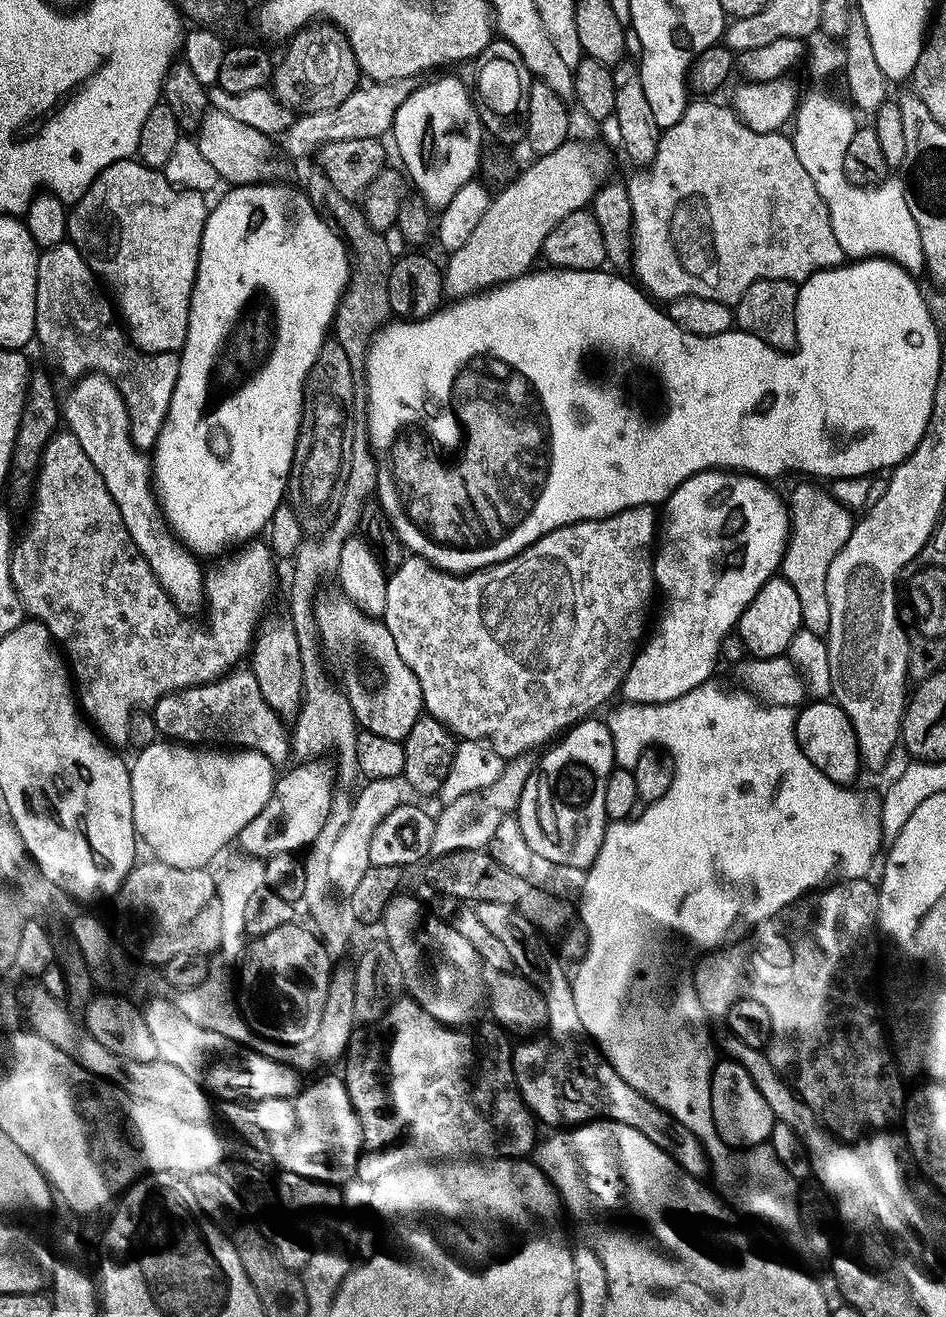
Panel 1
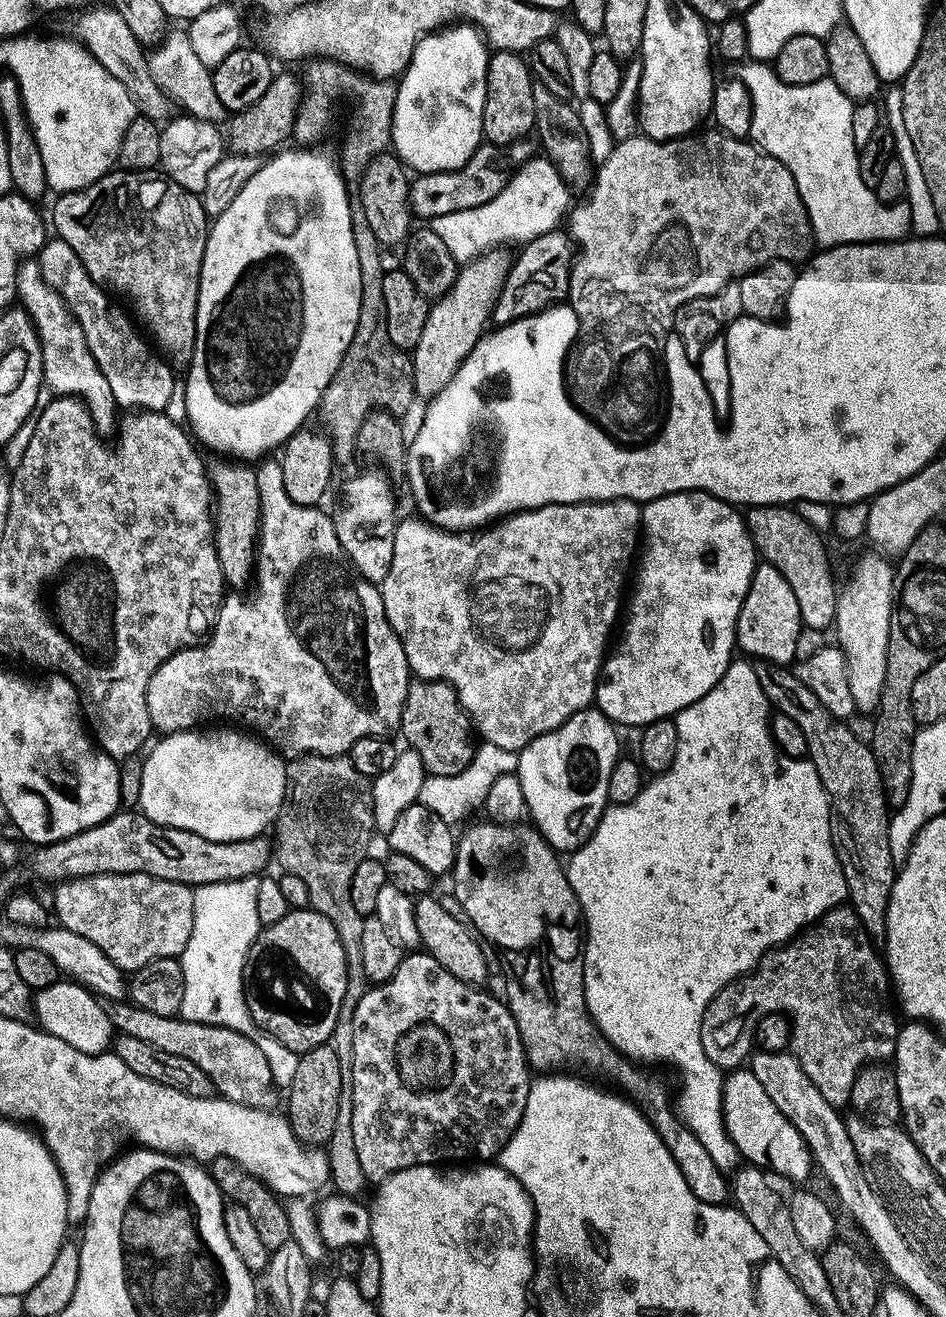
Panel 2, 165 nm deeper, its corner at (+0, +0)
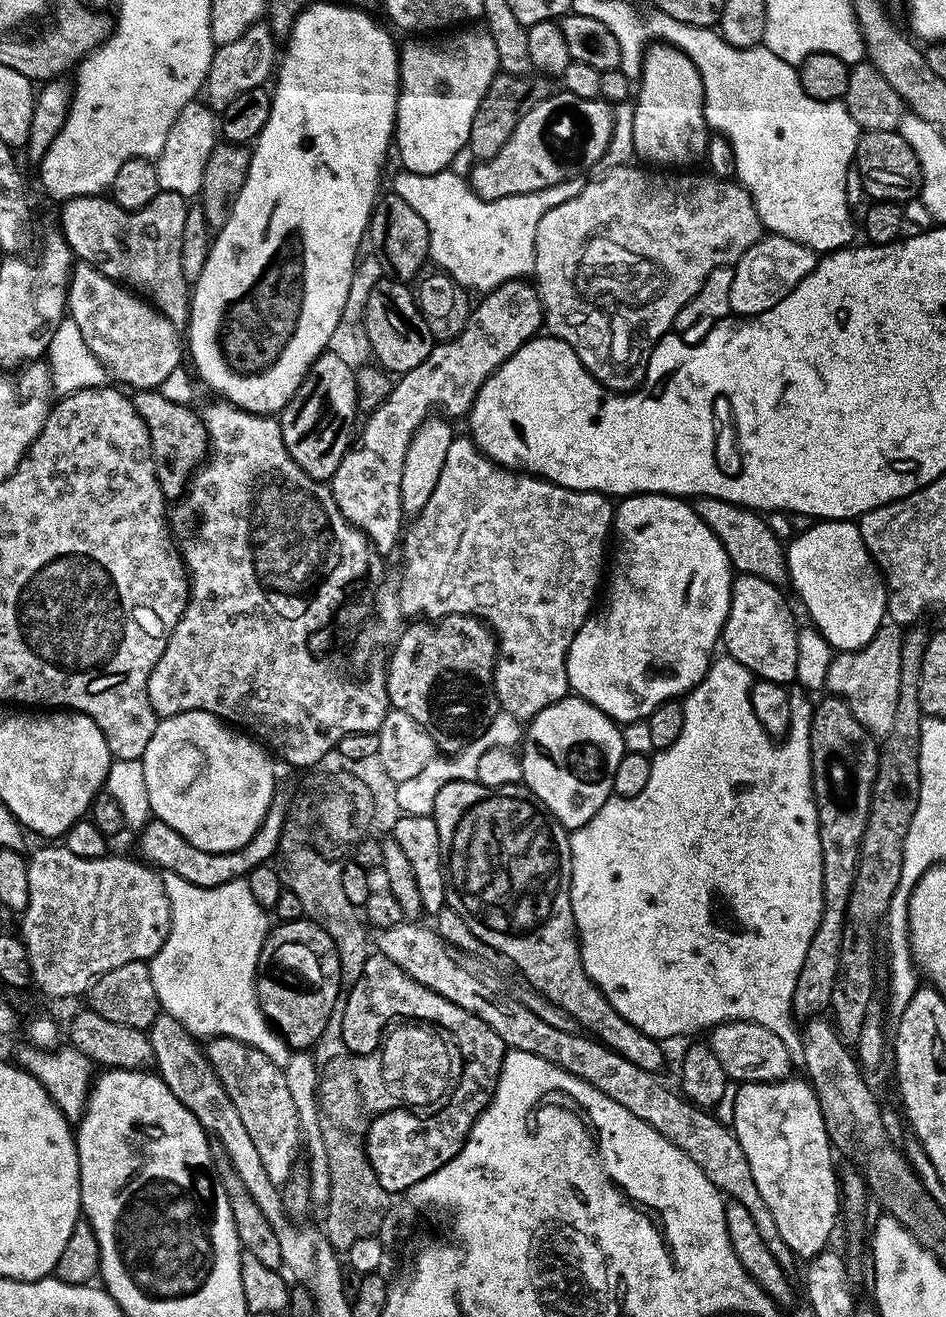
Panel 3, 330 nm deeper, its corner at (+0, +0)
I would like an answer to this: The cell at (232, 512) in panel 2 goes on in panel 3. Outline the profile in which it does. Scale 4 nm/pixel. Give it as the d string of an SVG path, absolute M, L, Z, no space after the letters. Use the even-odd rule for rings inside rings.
M140 390L135 393L134 403L138 414L146 422L152 455L156 461L156 477L165 497L179 497L185 491L190 477L203 465L210 452L208 431L201 413L195 407L170 402L159 390Z

